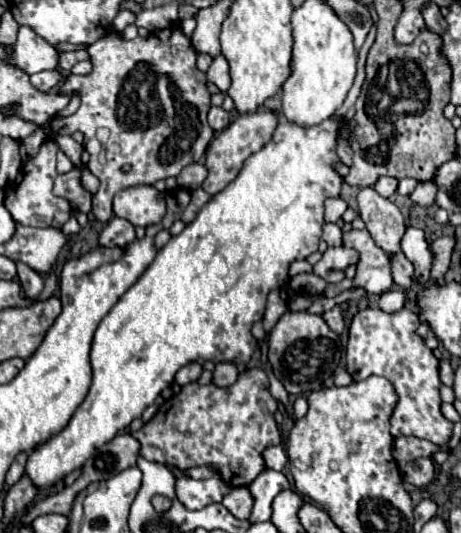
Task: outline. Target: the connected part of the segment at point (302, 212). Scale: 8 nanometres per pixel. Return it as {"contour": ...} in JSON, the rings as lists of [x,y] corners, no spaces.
{"contour":[[[331,116],[309,128],[281,120],[271,142],[249,156],[239,176],[225,190],[215,194],[179,236],[173,236],[167,246],[157,252],[145,276],[121,296],[95,332],[91,348],[93,382],[87,398],[57,436],[29,454],[25,472],[35,486],[51,486],[65,474],[81,468],[97,448],[113,440],[117,432],[139,418],[161,390],[173,384],[177,370],[185,364],[211,360],[215,364],[235,362],[243,366],[251,360],[257,348],[251,326],[263,320],[269,292],[289,282],[289,266],[295,260],[305,260],[319,250],[325,200],[329,196],[341,196],[343,186],[343,178],[335,170],[335,166],[341,164],[337,144],[339,140],[349,140],[349,136],[353,136],[353,118],[343,120]]]}

